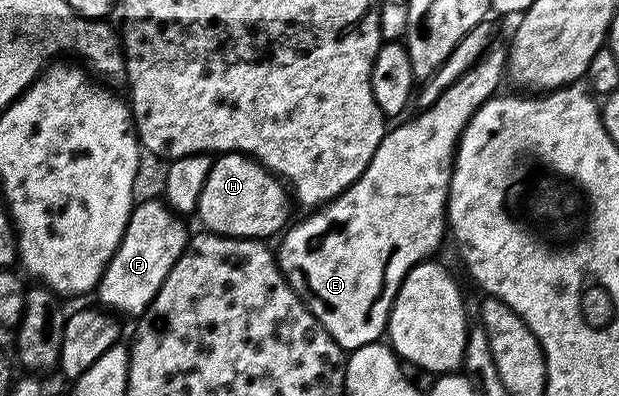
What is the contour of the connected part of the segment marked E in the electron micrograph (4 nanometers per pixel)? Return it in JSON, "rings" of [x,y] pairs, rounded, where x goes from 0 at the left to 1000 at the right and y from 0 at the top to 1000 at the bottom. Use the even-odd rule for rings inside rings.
{"rings":[[[793,121],[787,126],[785,144],[775,149],[748,197],[737,202],[737,212],[730,212],[730,222],[724,222],[724,232],[717,232],[711,242],[711,253],[704,253],[704,263],[677,275],[674,280],[677,288],[670,298],[662,298],[658,308],[646,311],[638,328],[637,321],[625,326],[624,338],[607,374],[607,384],[601,394],[601,404],[595,414],[595,424],[588,424],[588,434],[556,487],[543,492],[540,505],[527,513],[525,520],[515,520],[506,535],[496,538],[501,543],[489,561],[478,563],[480,558],[477,558],[454,593],[452,609],[456,614],[446,621],[449,674],[456,679],[456,692],[465,707],[465,717],[481,740],[483,753],[494,765],[494,775],[507,790],[514,816],[538,848],[543,869],[553,876],[554,886],[580,884],[583,874],[612,861],[625,841],[633,768],[640,758],[640,737],[646,737],[646,717],[653,707],[653,697],[659,697],[659,687],[672,664],[690,659],[700,644],[695,639],[712,616],[714,598],[722,598],[724,553],[721,548],[721,508],[727,500],[727,457],[730,455],[730,434],[733,432],[733,386],[740,381],[740,356],[750,333],[750,323],[763,303],[767,283],[790,247],[796,247],[806,235],[805,215],[809,212],[811,197],[814,207],[814,179],[819,174],[819,167],[821,136],[816,124],[803,126],[803,121]]]}

